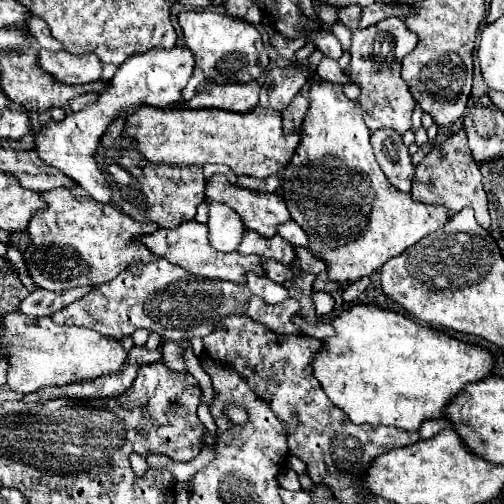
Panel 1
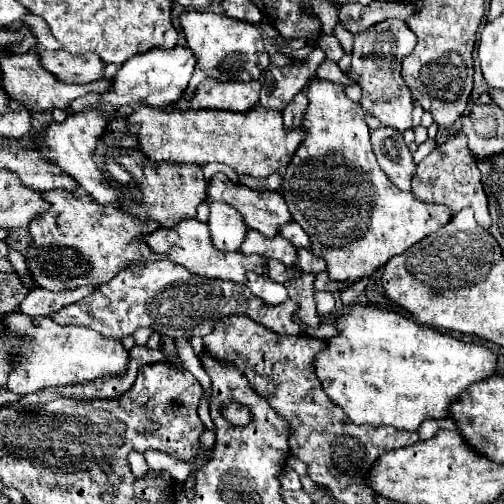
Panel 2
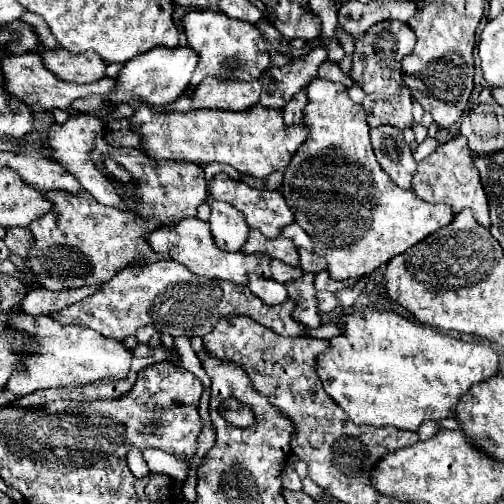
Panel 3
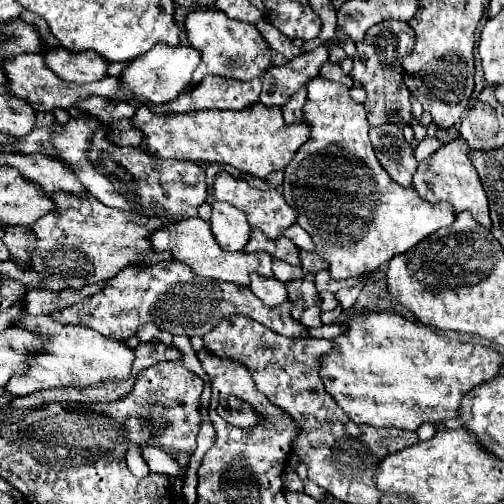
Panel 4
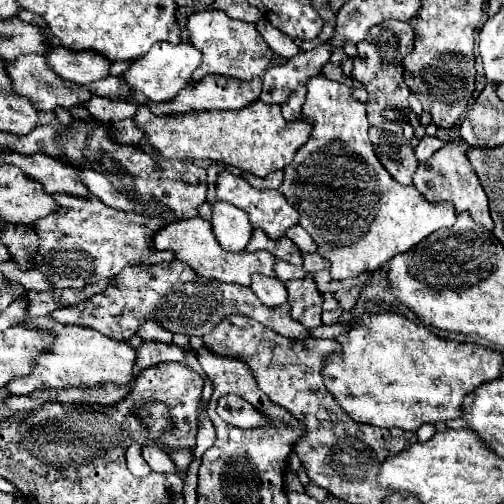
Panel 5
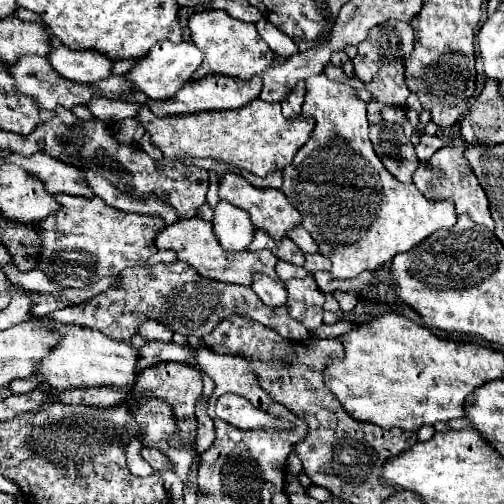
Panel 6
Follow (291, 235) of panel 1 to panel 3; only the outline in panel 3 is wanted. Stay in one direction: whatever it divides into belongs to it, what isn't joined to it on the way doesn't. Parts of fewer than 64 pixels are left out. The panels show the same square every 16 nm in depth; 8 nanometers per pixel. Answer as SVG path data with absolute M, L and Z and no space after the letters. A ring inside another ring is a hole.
M296 222L290 224L288 228L284 228L284 236L286 236L288 240L292 240L298 248L304 248L304 250L308 250L308 252L314 250L314 244L312 244L310 236L308 236Z

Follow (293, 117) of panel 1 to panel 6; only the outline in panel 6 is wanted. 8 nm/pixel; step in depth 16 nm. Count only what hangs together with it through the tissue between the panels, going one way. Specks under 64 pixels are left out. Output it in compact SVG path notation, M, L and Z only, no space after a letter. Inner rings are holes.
M300 82L292 92L288 92L286 100L282 102L282 114L284 116L294 116L300 112L300 106L304 102L304 82Z

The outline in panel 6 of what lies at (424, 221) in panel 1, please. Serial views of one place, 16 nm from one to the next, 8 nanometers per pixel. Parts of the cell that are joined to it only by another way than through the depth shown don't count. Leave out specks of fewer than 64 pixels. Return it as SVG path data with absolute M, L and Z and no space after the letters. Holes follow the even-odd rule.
M326 74L306 80L306 96L302 114L316 120L310 140L298 150L292 164L284 168L282 192L302 214L302 226L312 234L320 246L320 254L332 260L330 274L334 278L354 278L364 270L376 270L392 260L392 256L408 252L426 236L456 224L452 200L428 200L414 184L400 184L376 156L368 138L368 112L366 102L356 96L356 90L344 82L330 80Z

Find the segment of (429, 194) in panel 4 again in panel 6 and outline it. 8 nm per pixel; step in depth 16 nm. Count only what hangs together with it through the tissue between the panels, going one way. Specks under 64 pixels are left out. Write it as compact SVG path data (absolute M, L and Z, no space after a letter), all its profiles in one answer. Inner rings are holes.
M444 146L440 150L436 150L430 160L422 160L414 172L414 184L430 200L444 200L444 198L454 200L456 214L468 214L476 224L482 224L488 230L494 230L494 220L490 216L486 192L478 184L478 178L472 174L472 168L468 166L468 162L462 158L464 148L466 146L462 146L462 148Z

